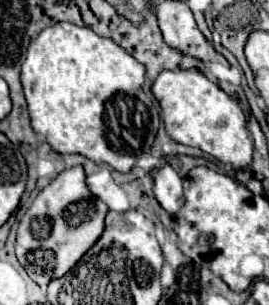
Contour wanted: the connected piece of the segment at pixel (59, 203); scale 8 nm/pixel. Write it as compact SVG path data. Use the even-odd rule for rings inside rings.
M71 167L59 173L33 201L17 229L17 259L27 275L45 289L51 279L63 277L99 239L107 205L93 197L85 185L83 167Z

